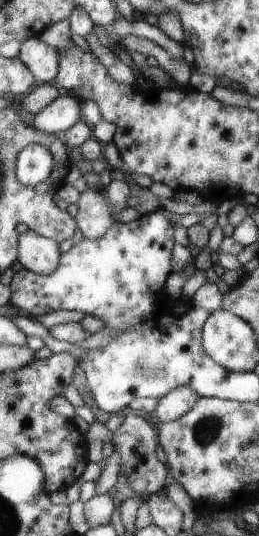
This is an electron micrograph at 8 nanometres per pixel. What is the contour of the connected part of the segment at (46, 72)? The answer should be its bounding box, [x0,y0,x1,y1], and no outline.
[20,38,58,84]

